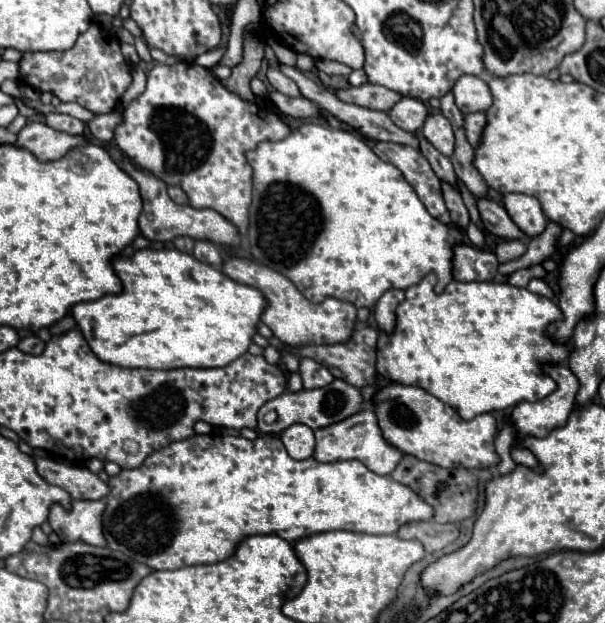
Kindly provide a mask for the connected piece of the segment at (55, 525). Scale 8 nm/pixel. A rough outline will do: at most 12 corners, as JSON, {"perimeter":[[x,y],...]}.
{"perimeter":[[106,501],[50,507],[48,523],[60,541],[104,547]]}

